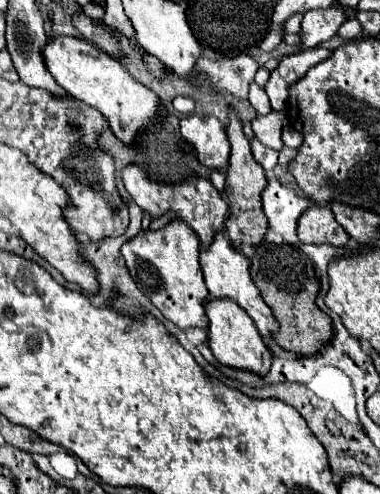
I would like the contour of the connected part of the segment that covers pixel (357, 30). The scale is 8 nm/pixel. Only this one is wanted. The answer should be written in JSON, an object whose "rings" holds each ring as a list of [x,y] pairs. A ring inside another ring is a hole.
{"rings":[[[355,20],[343,22],[343,26],[339,28],[339,36],[345,38],[345,40],[353,40],[353,38],[361,36],[361,26],[359,26],[359,22],[355,22]]]}

